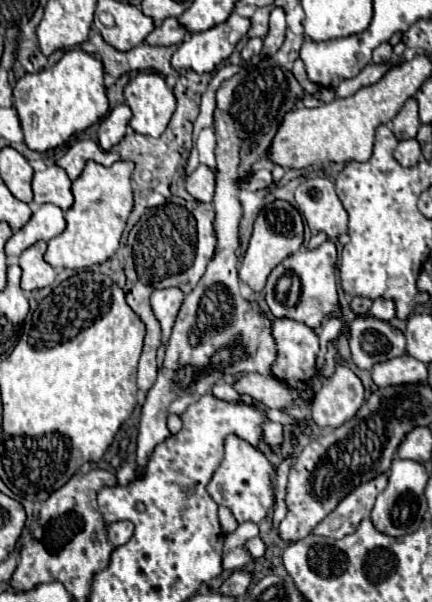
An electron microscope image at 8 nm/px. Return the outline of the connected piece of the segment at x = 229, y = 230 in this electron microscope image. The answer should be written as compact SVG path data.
M263 58L257 66L241 70L233 80L229 78L217 90L217 106L215 106L215 136L217 136L217 182L215 182L215 236L217 248L215 256L207 264L207 272L193 288L191 294L185 296L183 306L179 310L177 322L173 326L171 340L165 350L163 366L159 368L157 380L153 388L147 392L147 400L143 404L141 424L139 424L139 440L137 440L137 476L141 476L143 466L147 464L153 448L163 442L169 434L165 428L165 420L169 414L185 412L189 404L197 402L205 392L209 392L225 374L256 373L271 376L271 364L275 362L275 342L271 336L271 320L261 312L255 302L247 302L239 292L239 278L237 278L237 248L239 248L239 222L241 222L241 200L239 188L241 180L249 178L253 164L265 160L269 156L269 142L273 142L273 134L281 126L285 114L295 110L295 102L305 98L305 90L299 86L295 76L283 70L273 58Z

